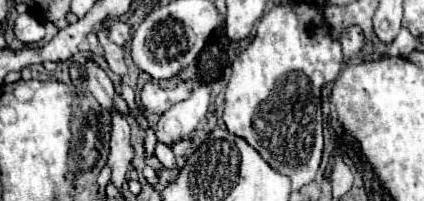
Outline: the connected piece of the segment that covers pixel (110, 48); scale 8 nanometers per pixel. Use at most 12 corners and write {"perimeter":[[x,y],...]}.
{"perimeter":[[101,28],[98,39],[109,68],[120,78],[127,73],[122,49]]}

